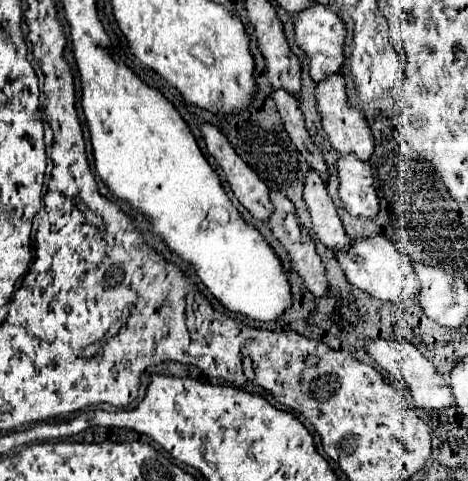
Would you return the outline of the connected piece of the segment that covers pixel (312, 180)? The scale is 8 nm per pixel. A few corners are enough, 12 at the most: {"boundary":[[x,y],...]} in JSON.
{"boundary":[[307,171],[303,199],[317,239],[349,249],[349,237],[317,171]]}

